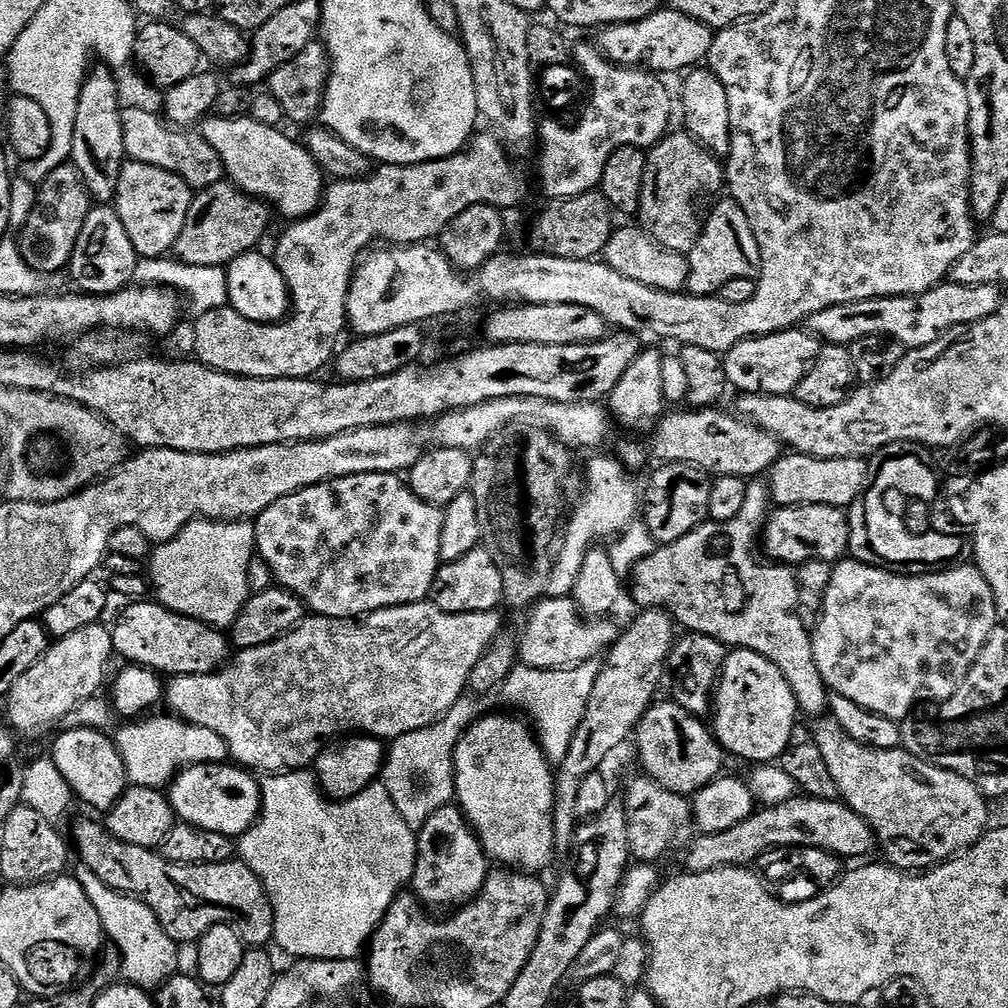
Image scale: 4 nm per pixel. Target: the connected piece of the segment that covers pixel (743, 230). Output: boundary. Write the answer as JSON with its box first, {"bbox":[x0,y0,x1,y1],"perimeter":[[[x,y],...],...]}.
{"bbox":[687,198,762,297],"perimeter":[[[724,198],[713,207],[704,221],[704,229],[698,242],[687,253],[688,286],[687,291],[694,296],[715,297],[734,278],[760,278],[762,254],[758,250],[758,238],[750,230],[750,218],[731,198]]]}

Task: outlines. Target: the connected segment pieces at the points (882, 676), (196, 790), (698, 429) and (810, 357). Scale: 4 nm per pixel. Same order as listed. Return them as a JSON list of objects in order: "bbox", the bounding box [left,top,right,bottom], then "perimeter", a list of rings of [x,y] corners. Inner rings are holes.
[{"bbox":[812,558,998,722],"perimeter":[[[845,558],[833,567],[832,581],[822,595],[824,613],[818,630],[812,633],[814,662],[818,662],[822,678],[835,695],[850,698],[850,702],[897,722],[907,721],[919,700],[950,699],[998,626],[996,599],[975,566],[952,568],[933,576],[897,576],[884,568],[871,568]]]},{"bbox":[166,762,262,838],"perimeter":[[[232,762],[195,764],[185,768],[172,781],[166,795],[172,801],[172,808],[183,823],[193,824],[195,828],[201,828],[202,830],[214,830],[214,834],[226,834],[233,838],[239,838],[245,832],[249,832],[253,824],[260,819],[262,791],[260,792],[260,784],[255,778],[257,779],[251,771],[245,770],[243,767],[237,766]]]},{"bbox":[650,407,782,478],"perimeter":[[[715,407],[688,412],[669,411],[655,425],[656,437],[650,444],[651,455],[665,464],[693,464],[715,478],[718,476],[763,477],[782,455],[782,445],[766,430],[747,418],[739,420]]]},{"bbox":[724,330,821,396],"perimeter":[[[789,330],[775,332],[769,336],[750,337],[738,342],[736,346],[725,352],[724,369],[729,385],[748,396],[791,396],[802,382],[802,378],[810,370],[810,366],[820,354],[821,341],[808,330]]]}]

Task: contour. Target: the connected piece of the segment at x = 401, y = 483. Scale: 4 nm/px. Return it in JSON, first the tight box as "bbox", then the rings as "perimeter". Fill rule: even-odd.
{"bbox":[255,472,444,620],"perimeter":[[[371,472],[370,474],[350,474],[342,478],[323,481],[320,484],[310,485],[296,493],[281,495],[261,516],[255,517],[256,552],[264,560],[272,572],[272,579],[281,588],[293,592],[309,613],[326,618],[339,620],[355,620],[363,618],[369,612],[380,612],[384,608],[397,608],[403,604],[419,604],[429,599],[432,591],[432,580],[436,577],[436,570],[442,561],[440,558],[440,543],[442,542],[442,522],[444,508],[422,502],[418,494],[414,494],[407,483],[394,472]]]}

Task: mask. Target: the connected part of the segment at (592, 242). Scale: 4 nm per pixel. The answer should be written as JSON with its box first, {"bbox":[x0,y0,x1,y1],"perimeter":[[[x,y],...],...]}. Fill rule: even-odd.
{"bbox":[528,190,614,260],"perimeter":[[[597,190],[569,200],[554,200],[547,206],[549,208],[533,222],[532,233],[528,236],[533,253],[582,260],[596,260],[603,253],[614,231],[614,209],[603,192]]]}

